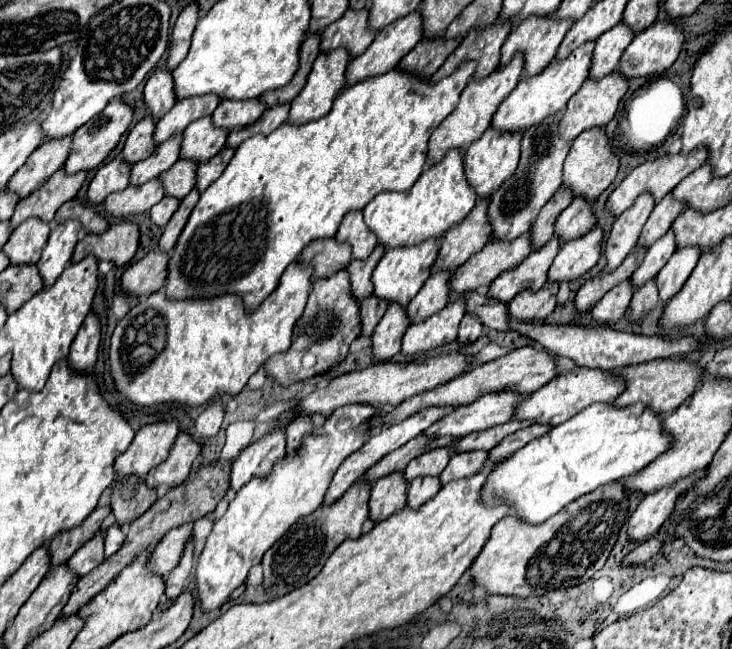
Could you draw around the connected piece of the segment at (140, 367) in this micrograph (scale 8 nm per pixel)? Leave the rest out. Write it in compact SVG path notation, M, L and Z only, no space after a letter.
M295 262L283 272L279 286L249 316L243 310L241 296L217 296L215 300L167 300L163 292L155 292L141 298L111 334L109 364L117 392L141 408L163 402L201 406L217 394L239 394L249 376L255 374L273 354L289 350L293 326L303 314L309 290L311 268L303 268Z

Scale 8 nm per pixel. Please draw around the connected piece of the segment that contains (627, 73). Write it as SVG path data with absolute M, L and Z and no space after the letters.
M655 22L633 38L621 56L617 72L627 80L661 76L679 56L683 34L673 22Z

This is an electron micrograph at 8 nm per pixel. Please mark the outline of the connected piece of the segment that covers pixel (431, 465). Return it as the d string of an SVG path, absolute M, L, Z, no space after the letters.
M435 448L435 450L429 450L425 454L421 454L419 458L411 460L411 464L405 468L405 480L411 482L419 476L439 476L445 466L449 464L449 450L447 448Z

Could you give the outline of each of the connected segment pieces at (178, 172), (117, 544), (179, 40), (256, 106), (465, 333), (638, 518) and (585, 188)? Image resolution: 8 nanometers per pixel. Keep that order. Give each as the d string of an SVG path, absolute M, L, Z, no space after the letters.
M177 160L167 172L163 172L159 176L159 180L165 188L165 196L173 196L177 200L183 200L193 190L195 170L197 170L197 162Z
M111 524L109 528L105 528L105 558L115 554L123 546L123 540L125 540L125 534L119 524Z
M189 4L177 18L173 34L171 34L171 42L169 42L169 56L167 56L167 70L173 70L181 64L181 60L187 56L189 52L189 44L191 44L191 34L195 30L199 18L199 8L197 4Z
M221 100L215 108L211 120L217 128L233 130L237 126L253 124L263 114L263 104L259 100L251 100L251 104L235 104L235 100Z
M465 316L465 318L461 320L461 326L459 326L457 342L459 342L459 344L471 344L471 342L475 342L481 334L483 334L483 324L481 324L475 316Z
M673 484L669 488L661 488L651 496L645 496L639 502L639 506L629 514L629 540L641 542L659 530L659 524L663 524L663 520L671 514L671 508L675 508L675 496L679 494L677 490L679 486Z
M595 128L595 132L583 132L579 140L573 140L563 166L563 186L573 192L573 198L595 202L601 196L601 192L605 192L609 184L615 180L617 168L619 168L619 158L611 152L603 128Z

